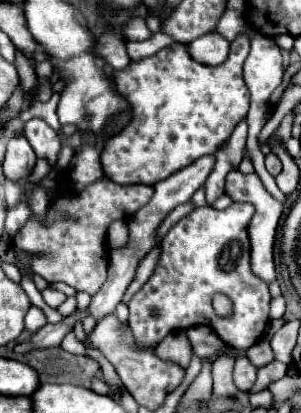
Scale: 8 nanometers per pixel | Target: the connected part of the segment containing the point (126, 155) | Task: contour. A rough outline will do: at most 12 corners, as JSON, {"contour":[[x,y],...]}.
{"contour":[[248,36],[218,66],[166,48],[116,90],[132,120],[104,176],[152,186],[214,154],[248,112]]}

